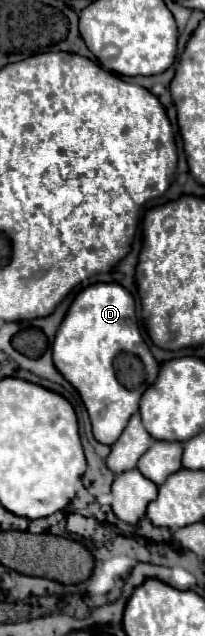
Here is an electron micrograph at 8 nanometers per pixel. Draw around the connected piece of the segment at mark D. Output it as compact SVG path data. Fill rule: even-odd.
M115 282L91 284L75 296L57 330L53 362L79 390L93 424L93 436L101 444L113 444L119 438L129 418L137 412L141 394L159 370L159 362L139 334L133 296Z

